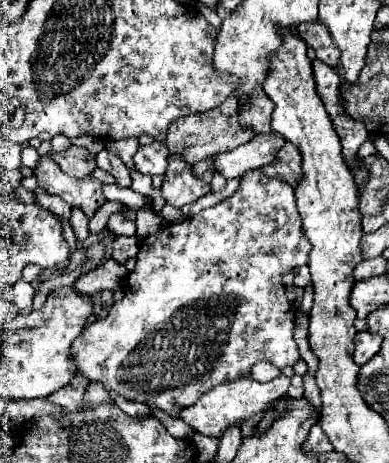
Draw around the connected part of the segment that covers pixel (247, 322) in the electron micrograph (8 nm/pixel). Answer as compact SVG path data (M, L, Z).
M258 170L246 172L240 188L236 190L234 196L222 200L220 204L206 208L202 212L198 212L196 216L180 222L180 224L166 224L162 230L158 230L156 234L144 238L140 242L140 252L138 252L138 262L136 268L128 274L126 284L134 284L126 286L124 290L124 298L120 302L114 302L114 306L110 308L110 312L104 318L98 318L94 324L86 326L82 330L82 334L74 340L72 344L72 360L78 368L76 374L84 376L90 382L102 382L106 390L114 390L116 394L124 396L126 400L132 402L142 402L148 406L156 406L162 408L168 416L178 418L180 412L194 404L202 394L206 394L210 388L218 386L218 384L226 384L244 376L250 376L250 370L256 362L266 360L272 362L278 368L284 366L294 366L300 360L300 352L298 352L298 344L294 340L294 330L296 330L296 314L294 308L290 304L290 300L286 298L286 288L282 284L282 276L288 270L300 268L304 264L308 264L308 254L310 254L312 244L306 240L306 236L302 236L302 220L298 216L296 210L296 200L294 200L294 188L288 182L282 182L278 178L270 178L264 176Z

